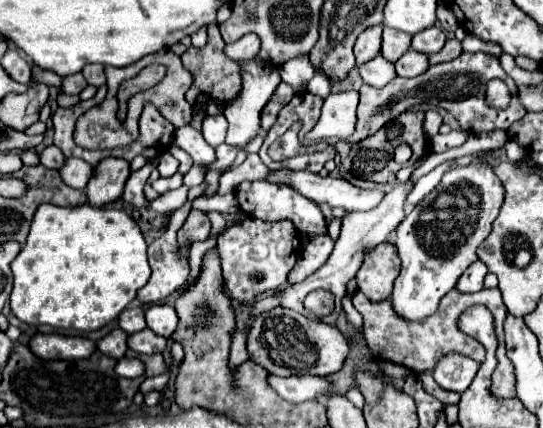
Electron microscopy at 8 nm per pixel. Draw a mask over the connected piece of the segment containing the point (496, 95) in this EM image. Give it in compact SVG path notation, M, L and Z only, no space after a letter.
M494 78L486 84L486 102L488 102L488 106L492 106L496 110L504 110L504 108L510 106L510 98L512 98L510 90L502 80Z

